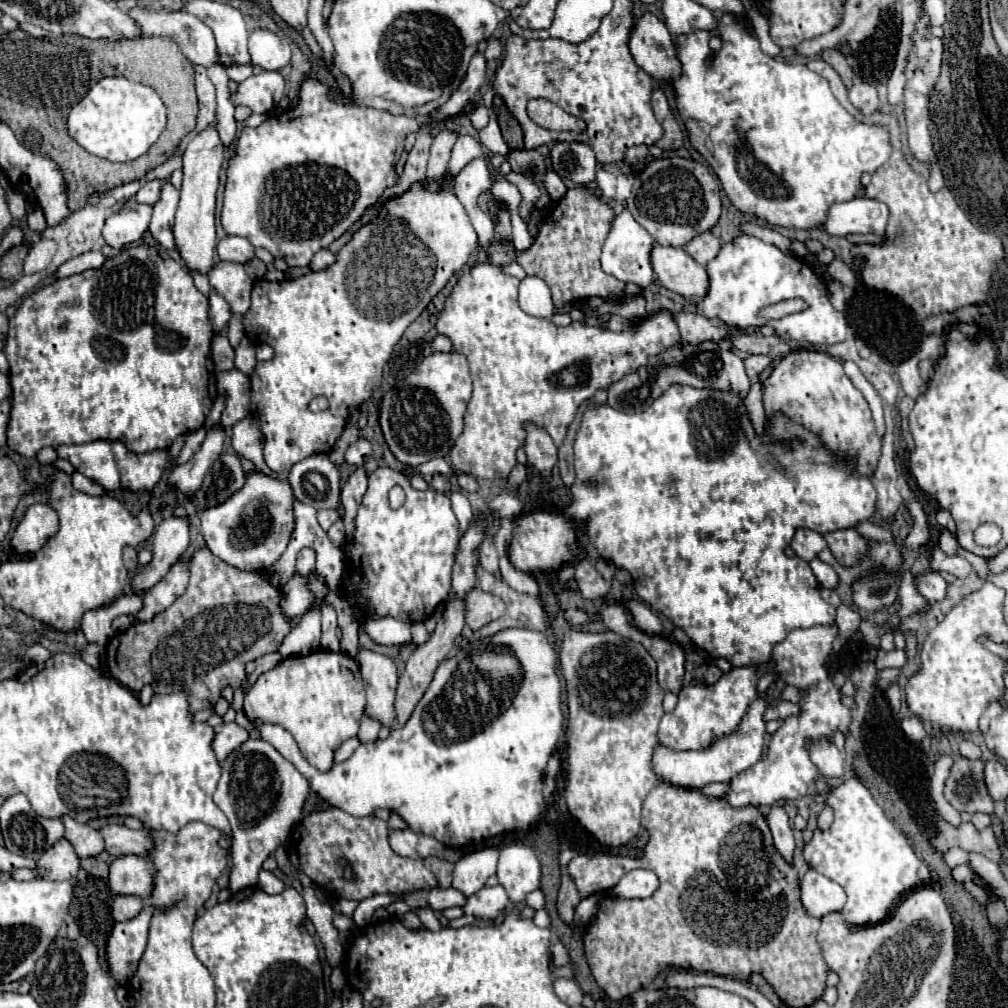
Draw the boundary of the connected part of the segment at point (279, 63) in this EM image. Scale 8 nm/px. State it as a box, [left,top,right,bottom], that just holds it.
[249,28,291,70]

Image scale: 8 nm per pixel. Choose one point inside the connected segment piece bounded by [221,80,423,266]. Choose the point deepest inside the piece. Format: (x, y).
(276, 187)

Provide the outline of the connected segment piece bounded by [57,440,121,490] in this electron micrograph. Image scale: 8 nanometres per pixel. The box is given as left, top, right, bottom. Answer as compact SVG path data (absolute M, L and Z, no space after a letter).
M95 440L87 444L73 444L73 446L57 446L59 458L69 460L77 472L85 474L87 478L99 482L107 490L121 488L119 482L119 468L111 452L111 444L107 440Z

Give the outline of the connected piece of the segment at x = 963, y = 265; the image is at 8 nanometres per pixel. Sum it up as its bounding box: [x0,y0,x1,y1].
[853,112,1003,320]

